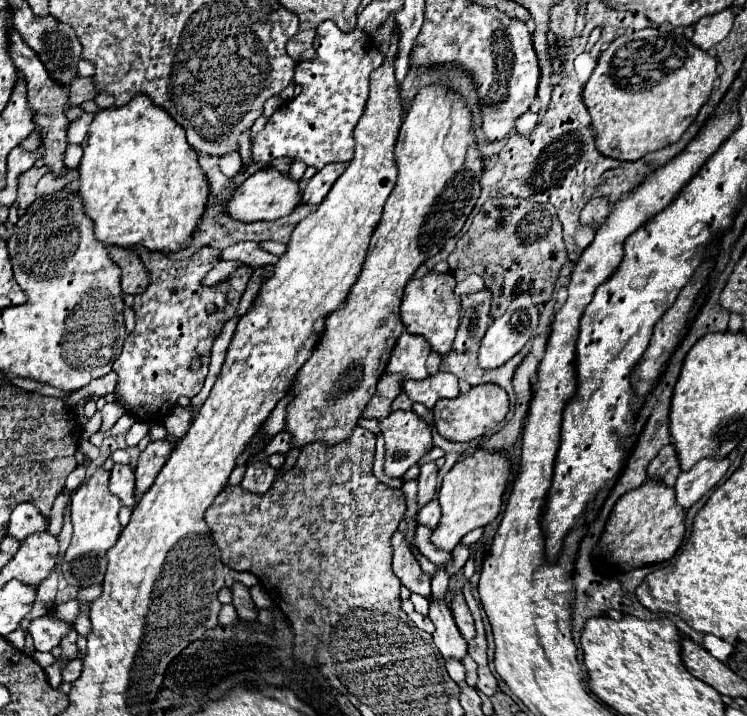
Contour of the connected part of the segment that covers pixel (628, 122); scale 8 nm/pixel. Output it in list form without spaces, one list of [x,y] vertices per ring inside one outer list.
[[[645,28],[619,36],[599,56],[597,68],[593,70],[583,90],[583,100],[591,114],[595,146],[603,156],[623,162],[635,162],[649,152],[677,142],[695,120],[699,108],[709,100],[715,78],[717,60],[709,52],[697,48],[679,30]]]

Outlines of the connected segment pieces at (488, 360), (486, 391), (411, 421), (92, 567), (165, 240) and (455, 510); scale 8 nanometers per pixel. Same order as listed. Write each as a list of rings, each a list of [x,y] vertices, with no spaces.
[[[523,294],[523,306],[511,304],[507,312],[493,320],[485,332],[479,348],[479,364],[483,368],[495,368],[513,358],[527,340],[535,334],[539,320],[539,310],[533,304],[531,296]]]
[[[495,384],[473,386],[467,394],[461,394],[453,400],[439,400],[439,404],[435,404],[433,408],[437,432],[451,442],[471,442],[483,436],[487,430],[495,428],[505,418],[507,412],[509,412],[507,392]]]
[[[395,410],[379,422],[385,436],[385,474],[401,478],[431,448],[431,430],[413,410]]]
[[[97,468],[91,478],[87,478],[79,488],[77,492],[71,496],[71,520],[73,520],[73,538],[71,538],[71,544],[67,548],[67,554],[61,562],[61,572],[63,572],[63,578],[73,584],[73,586],[93,586],[93,584],[101,584],[103,582],[103,576],[105,576],[105,570],[107,570],[107,550],[117,542],[119,534],[121,534],[121,524],[119,524],[119,508],[121,508],[121,502],[117,500],[117,496],[113,496],[107,488],[109,484],[109,470],[105,468]]]
[[[135,96],[127,106],[121,108],[109,108],[109,110],[99,110],[89,134],[87,134],[87,144],[83,144],[83,158],[79,164],[79,196],[85,202],[85,214],[93,220],[95,224],[95,236],[97,240],[101,240],[105,246],[125,246],[125,248],[133,248],[133,246],[145,246],[153,252],[177,252],[181,248],[185,248],[191,238],[193,232],[197,230],[197,224],[207,208],[207,200],[209,200],[209,182],[197,162],[197,152],[187,144],[185,140],[185,132],[183,128],[159,106],[155,106],[147,96]]]
[[[477,448],[475,452],[459,460],[443,478],[439,490],[439,506],[443,516],[441,516],[441,524],[433,530],[431,542],[439,550],[451,552],[467,532],[493,522],[503,504],[503,492],[509,482],[509,472],[511,472],[511,464],[503,452]]]

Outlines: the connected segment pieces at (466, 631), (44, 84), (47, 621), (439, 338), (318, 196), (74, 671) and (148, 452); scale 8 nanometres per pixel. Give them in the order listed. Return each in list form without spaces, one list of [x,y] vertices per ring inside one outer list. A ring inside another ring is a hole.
[[[457,594],[457,596],[453,598],[451,610],[453,610],[455,622],[457,622],[463,638],[465,638],[465,640],[471,640],[471,638],[475,636],[475,618],[471,616],[471,610],[469,610],[463,594]]]
[[[11,28],[9,32],[9,52],[11,52],[11,60],[15,62],[17,70],[25,76],[27,80],[27,90],[29,90],[29,106],[35,112],[35,122],[37,122],[37,130],[43,132],[43,146],[45,146],[45,154],[41,156],[45,160],[45,164],[53,170],[59,172],[65,164],[63,164],[63,154],[65,154],[65,146],[67,146],[67,126],[69,120],[65,116],[65,110],[69,108],[69,90],[63,88],[61,84],[57,84],[45,70],[45,66],[41,64],[39,56],[23,42],[23,38],[15,32],[15,28]]]
[[[49,614],[47,616],[41,616],[37,620],[33,620],[27,628],[27,632],[31,634],[33,638],[33,644],[35,644],[35,650],[39,652],[51,652],[55,646],[59,646],[61,638],[69,632],[69,624],[65,622],[59,622],[59,620],[53,620]]]
[[[433,270],[425,272],[425,276],[413,276],[403,294],[401,304],[401,320],[407,328],[407,332],[425,336],[425,340],[431,344],[433,352],[445,356],[453,350],[453,338],[459,326],[459,312],[461,312],[461,300],[455,296],[455,278],[451,272],[437,274]]]
[[[327,164],[325,168],[321,168],[311,182],[307,184],[307,188],[303,190],[303,204],[321,204],[323,198],[327,196],[327,192],[331,190],[331,186],[335,184],[335,180],[345,172],[347,164]]]
[[[81,658],[69,660],[69,662],[65,664],[65,668],[63,668],[63,682],[73,682],[73,680],[77,680],[79,674],[81,674],[81,670],[83,670]]]
[[[163,438],[163,440],[155,440],[149,442],[149,446],[141,452],[137,468],[135,468],[135,478],[137,478],[137,498],[141,498],[155,482],[157,474],[161,472],[161,468],[165,466],[165,462],[169,460],[169,454],[173,450],[173,444]]]

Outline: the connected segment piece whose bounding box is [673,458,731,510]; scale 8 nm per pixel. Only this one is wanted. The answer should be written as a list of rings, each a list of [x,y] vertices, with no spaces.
[[[729,458],[725,460],[699,460],[691,470],[681,472],[675,482],[675,500],[681,508],[689,510],[697,500],[701,500],[727,472]]]

